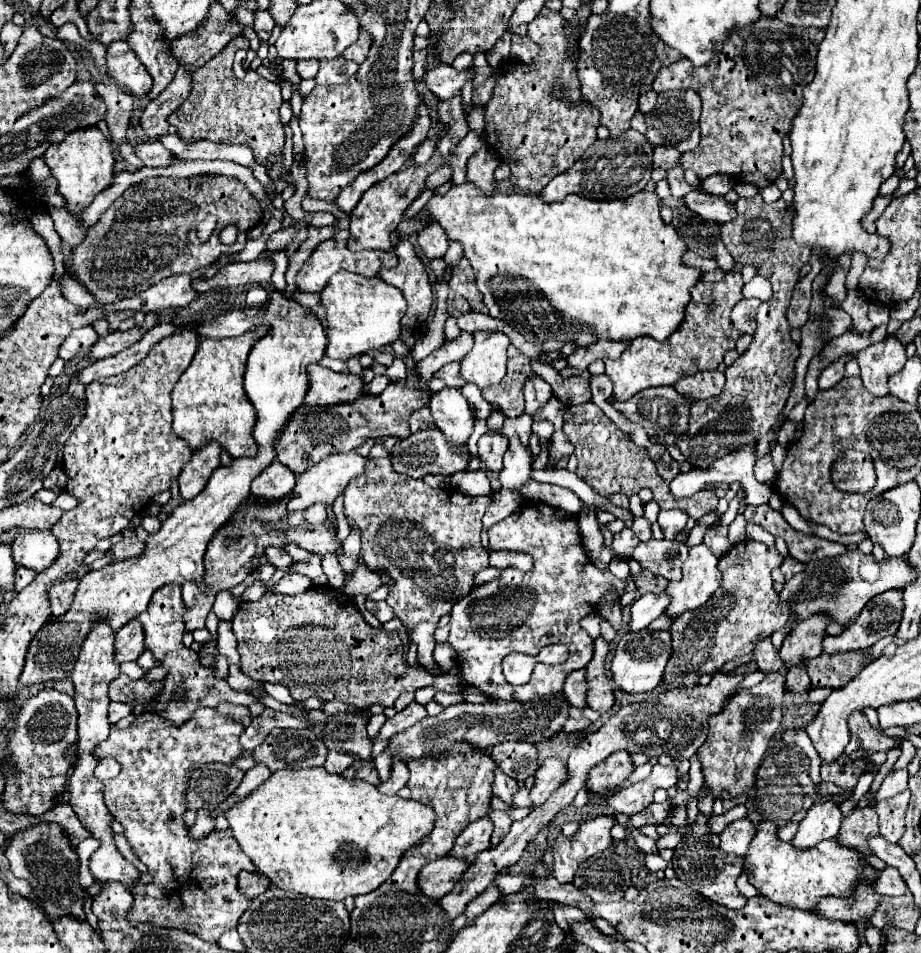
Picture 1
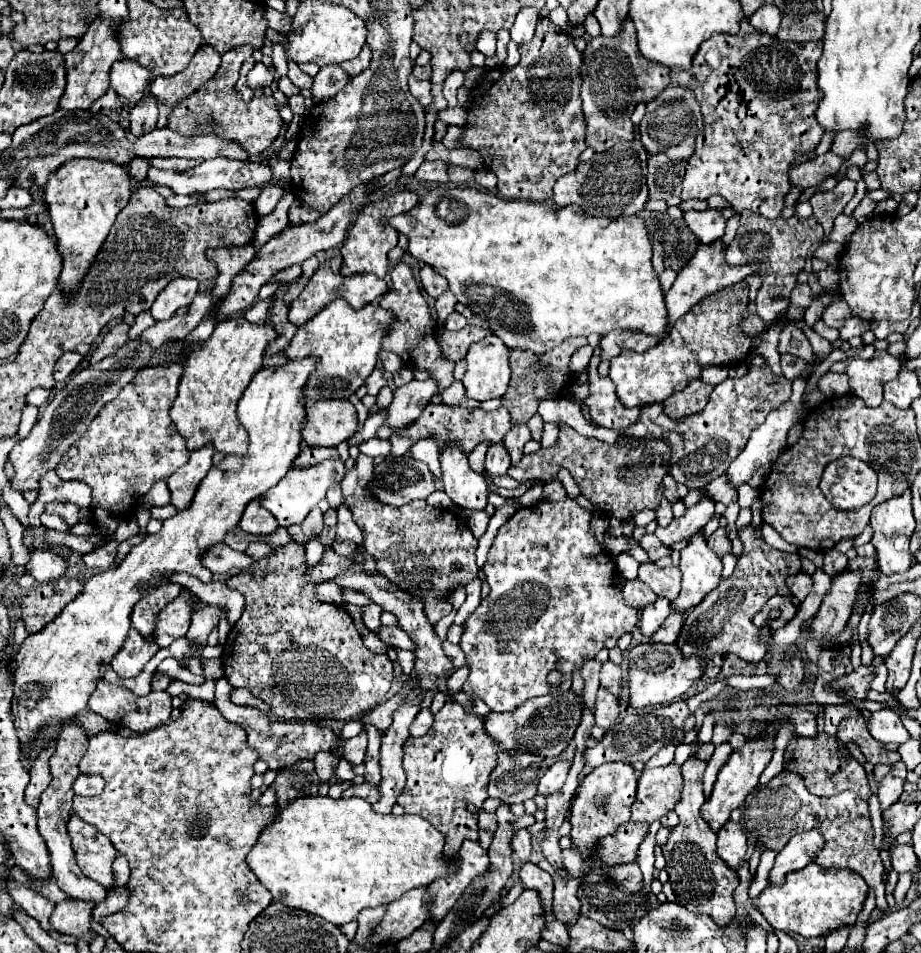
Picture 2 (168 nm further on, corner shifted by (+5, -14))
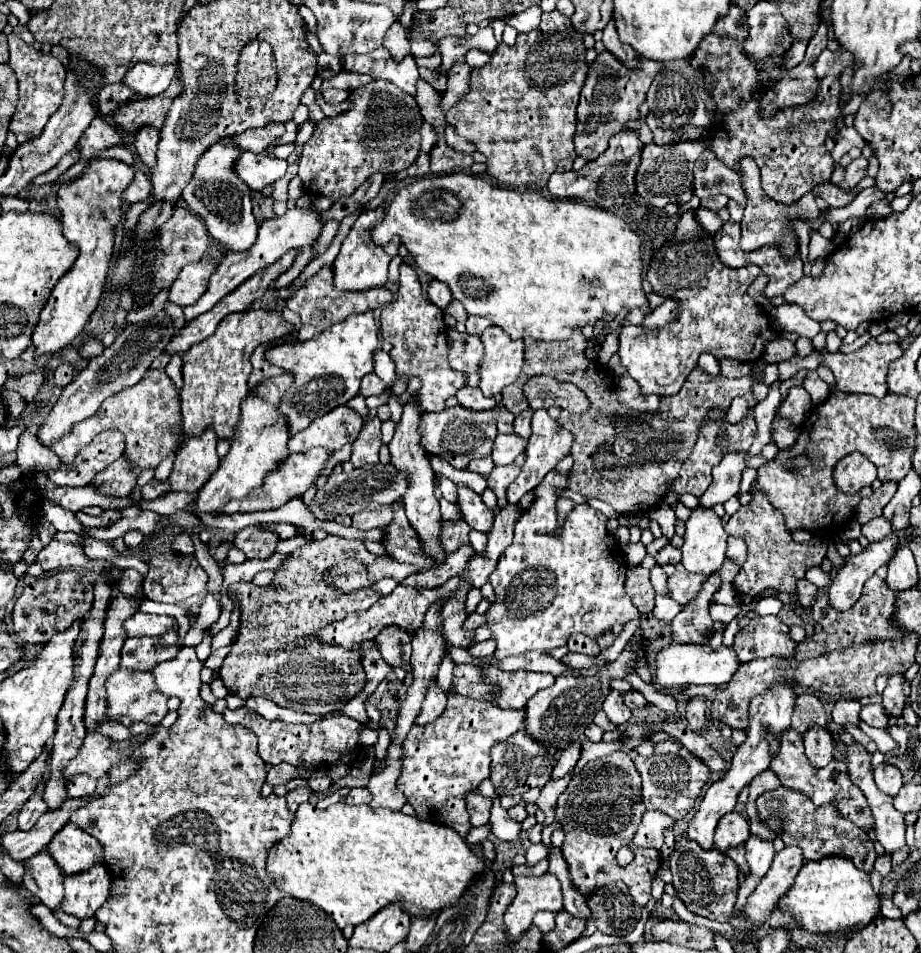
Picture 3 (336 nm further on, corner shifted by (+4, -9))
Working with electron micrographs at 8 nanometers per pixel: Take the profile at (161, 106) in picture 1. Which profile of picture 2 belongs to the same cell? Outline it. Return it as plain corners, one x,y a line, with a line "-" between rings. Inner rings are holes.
133,158
131,160
131,176
139,182
147,178
147,170
151,166
151,158

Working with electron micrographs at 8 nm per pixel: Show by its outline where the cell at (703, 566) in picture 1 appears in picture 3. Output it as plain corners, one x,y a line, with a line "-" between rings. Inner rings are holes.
698,505
686,521
682,565
686,571
712,575
724,563
728,533
714,509

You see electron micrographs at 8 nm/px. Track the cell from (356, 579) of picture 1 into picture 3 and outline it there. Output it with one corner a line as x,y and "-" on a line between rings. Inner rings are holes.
396,625
386,627
376,637
376,643
380,647
384,661
390,667
402,667
408,673
410,673
410,641
412,637
406,631
402,633
400,627

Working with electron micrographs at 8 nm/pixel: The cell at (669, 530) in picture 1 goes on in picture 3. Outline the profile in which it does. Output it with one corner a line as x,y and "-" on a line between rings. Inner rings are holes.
748,451
744,453
726,453
720,461
720,465
716,465
712,469
712,483
710,487
704,491
704,495
700,497
700,505
704,507
714,507
716,503
724,503
730,497
734,497
740,489
740,475
746,467
762,467
766,465
768,459
758,453
758,455
748,455

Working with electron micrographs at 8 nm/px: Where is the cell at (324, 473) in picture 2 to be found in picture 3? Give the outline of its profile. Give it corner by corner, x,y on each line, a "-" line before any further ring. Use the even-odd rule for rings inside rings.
312,449
308,453
296,453
296,455
288,455
288,461
284,461
284,465
280,465
280,469
276,469
276,473
268,475
268,481
264,481
264,485
252,489
252,493
248,493
248,497
244,497
242,501
228,501
228,505
224,505
224,509
216,515
232,515
232,513
250,513
250,511
268,511
268,509
276,509
284,503
288,503
294,497
302,497
304,491
316,481
318,473
324,467
324,461
328,459
328,451
324,449

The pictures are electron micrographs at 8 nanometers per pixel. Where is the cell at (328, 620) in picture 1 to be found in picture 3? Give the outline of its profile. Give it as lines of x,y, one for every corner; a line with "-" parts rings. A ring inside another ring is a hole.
328,535
324,541
310,541
294,551
292,557
278,569
272,585
230,585
242,603
242,625
230,655
220,667
220,679
232,695
242,699
264,697
274,701
278,707
326,715
330,711
342,709
364,687
366,673
356,651
346,651
342,647
326,645
318,639
308,639
308,635
316,633
318,629
344,619
348,613
366,611
378,601
374,599
378,595
372,589
344,595
322,581
322,575
328,567
350,557
360,559
368,567
370,581
380,581
384,577
404,581
404,577
416,573
412,565
398,563
390,557
372,555
360,541
-
274,585
278,585
278,589
274,589

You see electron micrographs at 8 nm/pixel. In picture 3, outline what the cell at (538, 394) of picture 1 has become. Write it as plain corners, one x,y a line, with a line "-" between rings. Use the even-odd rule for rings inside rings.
546,409
534,411
534,417
532,417
532,435
530,435
530,443
526,447
526,463
524,463
520,475
508,487
508,503
518,503
524,493
536,489
536,485
544,479
544,475
554,471
558,461
562,461
566,455
570,455
572,441
574,441
572,433
568,429
564,429
556,419
552,419

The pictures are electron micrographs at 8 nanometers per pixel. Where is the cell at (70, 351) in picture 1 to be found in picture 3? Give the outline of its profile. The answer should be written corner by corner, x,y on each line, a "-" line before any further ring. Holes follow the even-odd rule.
70,363
58,365
58,369
54,371
54,383
56,383
56,387
68,385
72,379
74,379
74,369
72,369
72,365
70,365

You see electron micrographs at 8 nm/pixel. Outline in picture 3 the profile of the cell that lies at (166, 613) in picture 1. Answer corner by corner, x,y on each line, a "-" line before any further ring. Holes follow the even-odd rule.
124,569
124,577
120,577
120,593
124,595
142,593
142,575
134,569

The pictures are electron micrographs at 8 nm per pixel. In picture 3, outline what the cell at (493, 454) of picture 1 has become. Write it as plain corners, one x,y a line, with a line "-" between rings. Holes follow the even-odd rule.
510,433
510,435
498,435
496,441
494,441
494,451
492,451
492,459
494,459
494,465
500,467
500,465
510,465
528,445
528,439
516,435
516,433

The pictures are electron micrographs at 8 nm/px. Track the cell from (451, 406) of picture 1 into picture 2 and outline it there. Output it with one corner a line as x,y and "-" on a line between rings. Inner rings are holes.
443,446
439,450
441,478
447,496
457,506
469,510
483,510
489,496
483,476
469,468
467,456
459,450
459,446

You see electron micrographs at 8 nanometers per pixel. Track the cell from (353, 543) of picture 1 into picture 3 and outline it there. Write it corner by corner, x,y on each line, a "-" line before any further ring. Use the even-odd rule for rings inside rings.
380,505
376,509
364,509
352,517
352,525
358,529
376,529
376,527
386,527
392,523
392,507
390,505

